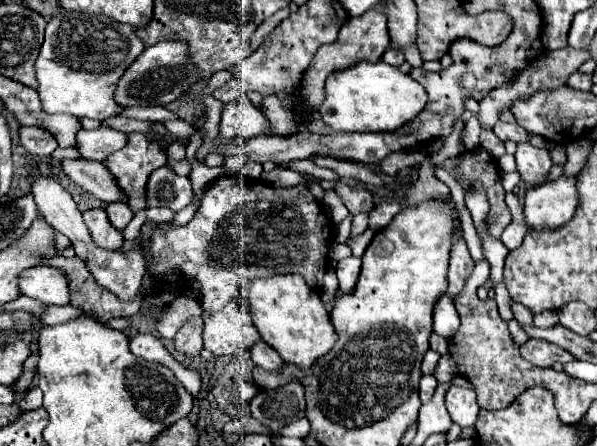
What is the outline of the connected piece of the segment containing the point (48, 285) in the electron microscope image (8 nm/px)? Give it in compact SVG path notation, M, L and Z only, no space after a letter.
M36 266L24 276L20 276L22 294L36 298L44 304L66 306L70 304L70 284L68 276L60 268L52 266Z

